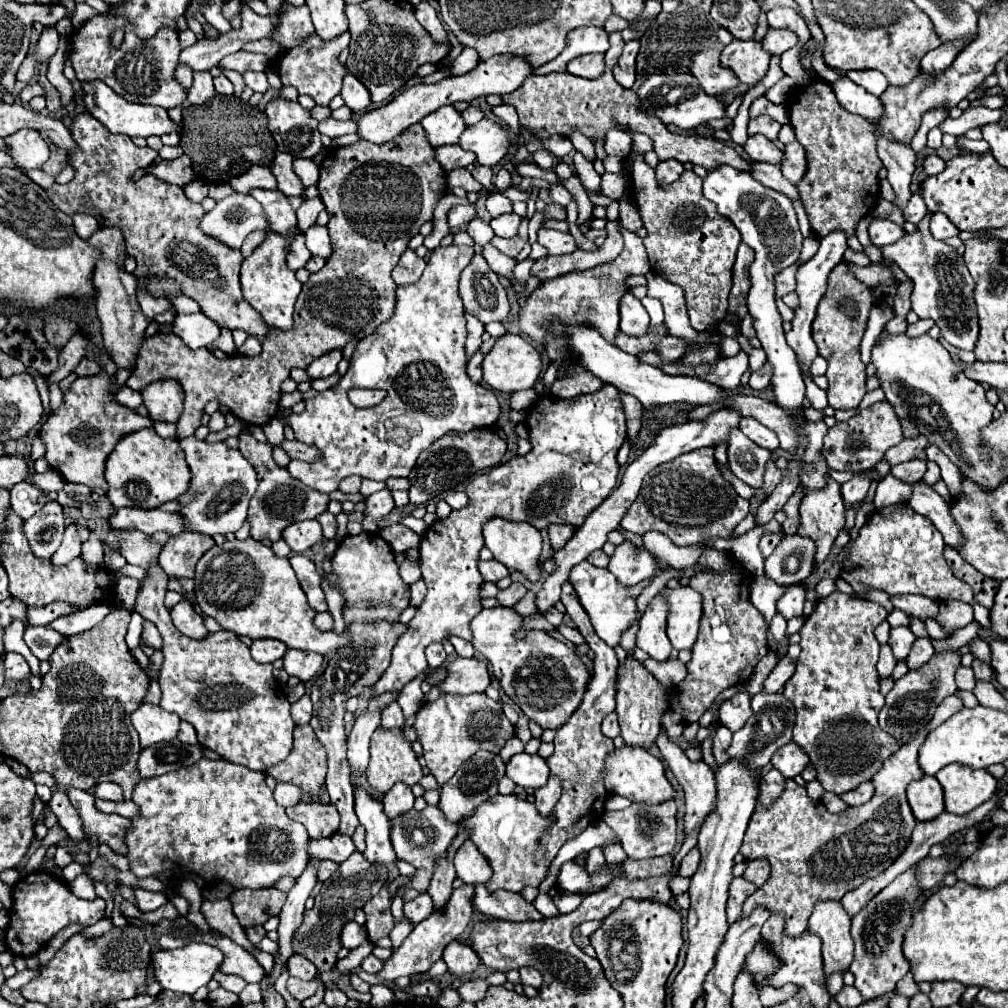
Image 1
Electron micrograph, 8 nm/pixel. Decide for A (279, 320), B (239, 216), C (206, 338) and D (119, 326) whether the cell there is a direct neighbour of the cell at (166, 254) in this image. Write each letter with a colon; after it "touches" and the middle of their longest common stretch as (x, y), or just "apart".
A: touches (247, 301)
B: touches (212, 237)
C: touches (212, 320)
D: touches (121, 233)

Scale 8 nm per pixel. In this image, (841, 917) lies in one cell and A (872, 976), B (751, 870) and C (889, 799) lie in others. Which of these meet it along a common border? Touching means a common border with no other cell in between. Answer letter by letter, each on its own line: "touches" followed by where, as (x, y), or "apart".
A: touches (853, 943)
B: apart
C: touches (815, 905)

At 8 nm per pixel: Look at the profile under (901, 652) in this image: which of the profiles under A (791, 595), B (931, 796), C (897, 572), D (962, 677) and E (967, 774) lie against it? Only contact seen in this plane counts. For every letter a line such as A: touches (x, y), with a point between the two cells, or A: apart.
A: apart
B: apart
C: apart
D: apart
E: apart

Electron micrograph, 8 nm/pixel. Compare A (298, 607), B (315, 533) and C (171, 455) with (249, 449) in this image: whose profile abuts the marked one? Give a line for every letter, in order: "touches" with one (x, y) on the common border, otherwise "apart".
A: touches (259, 541)
B: touches (295, 522)
C: apart

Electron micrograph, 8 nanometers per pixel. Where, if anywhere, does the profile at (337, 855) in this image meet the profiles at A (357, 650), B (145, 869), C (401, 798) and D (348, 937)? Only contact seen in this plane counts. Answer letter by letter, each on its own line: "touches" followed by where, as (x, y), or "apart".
A: touches (344, 833)
B: touches (307, 848)
C: apart
D: apart

